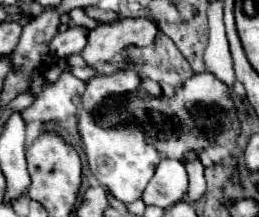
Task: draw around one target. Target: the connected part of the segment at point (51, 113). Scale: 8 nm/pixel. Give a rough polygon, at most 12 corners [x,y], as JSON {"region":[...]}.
{"region":[[67,70],[55,84],[43,76],[25,122],[65,122],[75,116],[73,98],[85,82]]}

